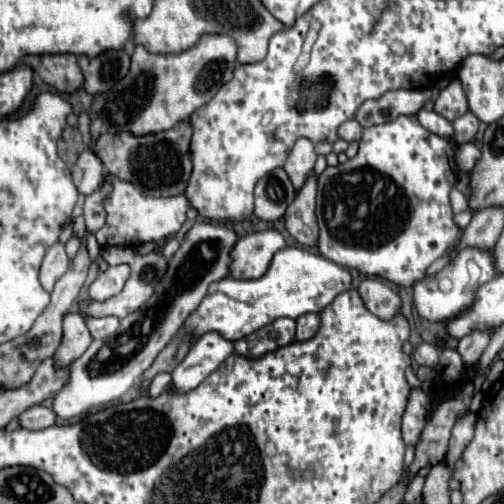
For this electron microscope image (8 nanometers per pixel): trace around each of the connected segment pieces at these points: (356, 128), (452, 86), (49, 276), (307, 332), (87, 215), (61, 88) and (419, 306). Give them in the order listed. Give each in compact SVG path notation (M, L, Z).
M350 120L350 122L344 122L340 128L338 128L338 134L340 138L344 138L346 142L360 142L362 140L362 128L356 120Z
M460 80L450 82L434 100L434 112L444 116L448 122L454 122L458 116L468 112L468 102L462 90Z
M54 244L46 252L46 256L42 260L42 268L40 268L40 284L42 284L42 288L50 292L54 288L54 282L68 270L68 264L70 264L70 260L68 260L68 256L64 252L64 246Z
M304 314L296 320L298 324L298 330L296 330L296 340L298 342L304 342L304 340L310 340L316 330L318 330L318 324L320 324L320 318L318 314Z
M108 186L96 190L92 196L86 196L84 200L84 220L86 220L86 228L90 232L96 232L96 228L100 228L104 224L104 210L102 210L102 198L110 192Z
M72 54L26 56L24 64L28 64L36 74L40 74L40 78L60 94L72 94L84 84L78 60Z
M466 248L460 250L454 262L446 264L438 274L426 276L420 282L414 284L414 306L418 314L430 322L444 322L448 318L454 318L462 314L474 300L474 292L478 286L486 284L496 276L494 272L494 258L492 252Z

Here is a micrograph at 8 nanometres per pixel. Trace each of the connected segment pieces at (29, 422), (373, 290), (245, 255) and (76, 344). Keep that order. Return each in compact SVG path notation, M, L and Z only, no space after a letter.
M42 404L24 410L18 416L18 420L20 420L20 428L26 428L26 430L44 430L44 428L56 424L54 412L48 406L42 406Z
M364 278L358 286L358 292L360 292L366 308L382 320L390 320L392 316L396 316L400 312L400 296L396 294L396 290L392 290L382 280Z
M264 230L242 236L230 252L230 276L238 280L260 278L272 256L284 248L284 238L278 230Z
M80 312L66 314L64 316L64 336L62 336L58 350L54 352L56 366L60 366L60 368L70 366L72 360L76 360L78 356L82 356L86 352L90 342L92 342L92 336L84 324L82 314Z

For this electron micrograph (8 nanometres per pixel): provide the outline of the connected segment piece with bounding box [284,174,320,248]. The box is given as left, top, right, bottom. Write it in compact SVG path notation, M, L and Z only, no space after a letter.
M314 174L308 178L308 184L300 188L296 194L292 208L288 208L286 216L288 232L306 248L318 246L318 220L316 220L316 178Z

